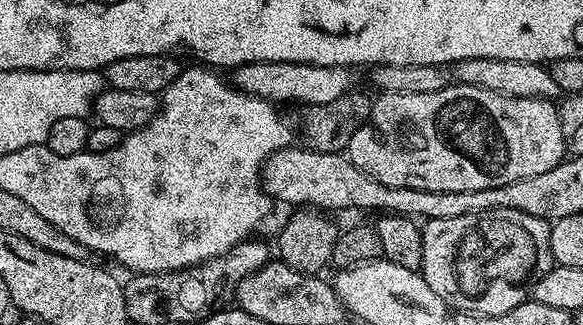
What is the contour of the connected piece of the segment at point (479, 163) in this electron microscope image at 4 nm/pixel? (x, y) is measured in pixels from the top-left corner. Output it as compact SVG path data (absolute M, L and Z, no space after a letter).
M458 84L421 96L380 93L378 97L371 104L371 121L349 140L345 154L361 172L381 184L425 192L481 192L481 188L501 188L513 180L525 180L525 176L541 176L564 161L561 120L554 101L501 96L501 92Z

